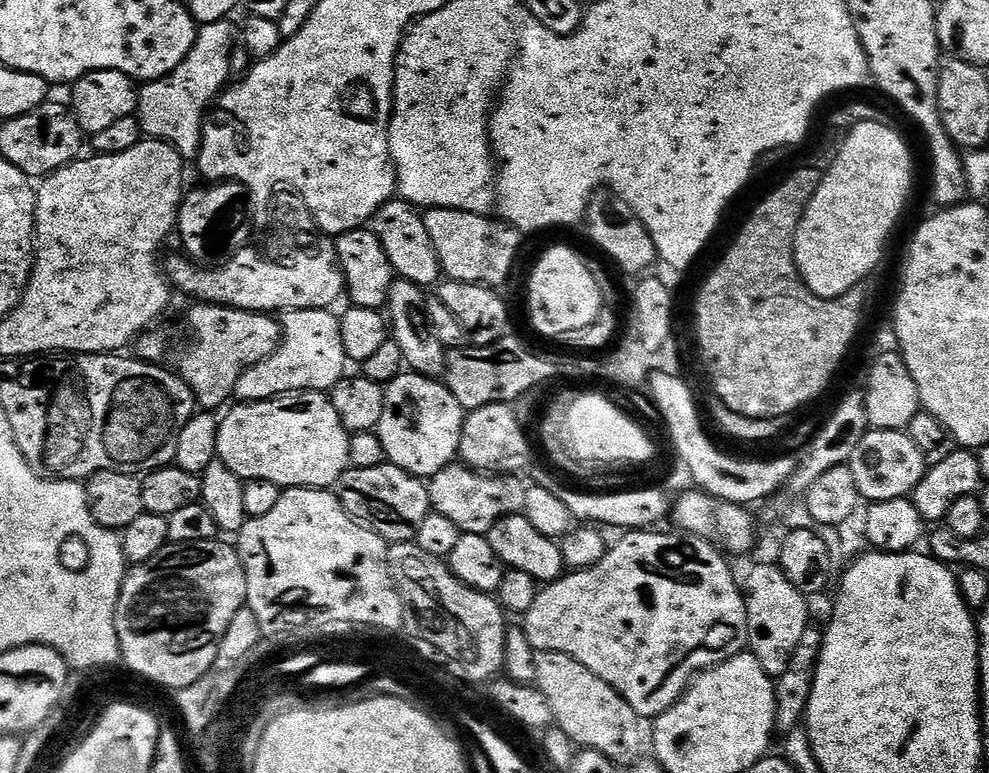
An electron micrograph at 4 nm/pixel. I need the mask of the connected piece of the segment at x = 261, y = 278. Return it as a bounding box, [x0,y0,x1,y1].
[166,252,346,314]

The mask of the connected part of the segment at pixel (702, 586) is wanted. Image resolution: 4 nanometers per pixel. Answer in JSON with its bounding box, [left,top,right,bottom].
[522,531,748,718]

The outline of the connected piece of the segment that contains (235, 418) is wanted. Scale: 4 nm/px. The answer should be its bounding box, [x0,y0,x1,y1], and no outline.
[216,394,352,490]

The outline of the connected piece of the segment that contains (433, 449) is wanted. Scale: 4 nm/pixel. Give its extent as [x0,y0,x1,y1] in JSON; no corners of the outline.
[378,370,465,478]

